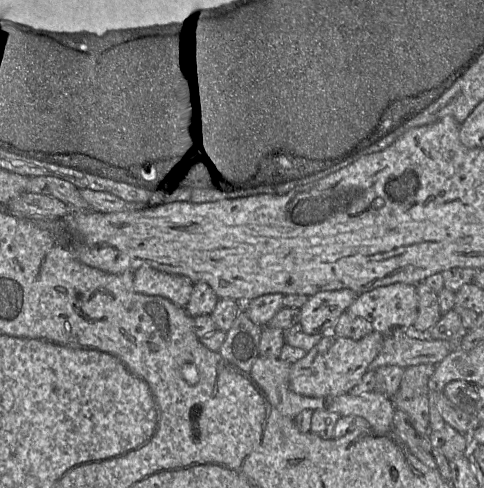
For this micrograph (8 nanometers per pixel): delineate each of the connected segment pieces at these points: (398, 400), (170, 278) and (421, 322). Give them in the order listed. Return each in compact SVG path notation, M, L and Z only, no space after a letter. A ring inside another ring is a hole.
M421 364L405 369L400 388L393 397L396 409L405 412L414 426L429 428L429 380L435 372L432 364Z
M141 267L134 271L134 289L146 295L158 295L172 301L178 307L189 302L194 283L186 276Z
M418 283L416 291L418 295L418 316L412 332L418 335L426 335L442 316L438 293L425 283Z

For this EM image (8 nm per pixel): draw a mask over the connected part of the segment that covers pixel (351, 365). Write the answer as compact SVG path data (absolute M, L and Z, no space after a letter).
M373 331L360 340L340 337L329 332L306 355L291 364L289 374L290 389L306 397L326 398L349 393L356 386L369 365L379 354L385 337Z

